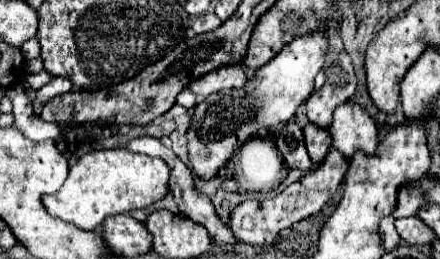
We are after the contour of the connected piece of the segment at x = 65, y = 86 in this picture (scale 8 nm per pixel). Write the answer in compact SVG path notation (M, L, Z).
M53 78L49 84L45 84L43 88L39 88L37 90L37 94L39 94L39 102L45 102L45 100L51 100L53 96L57 96L57 94L65 94L65 92L69 92L73 88L73 84L69 82L69 78Z

